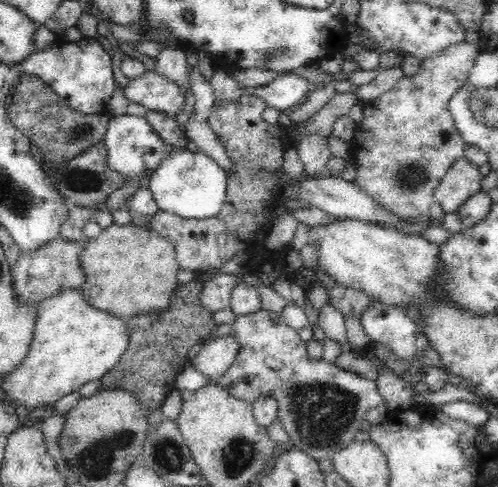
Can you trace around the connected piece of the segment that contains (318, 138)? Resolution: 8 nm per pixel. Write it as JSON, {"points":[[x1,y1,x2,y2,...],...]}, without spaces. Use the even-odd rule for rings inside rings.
{"points":[[316,134,302,137,296,148,309,177,320,176,331,158,328,150,328,137]]}

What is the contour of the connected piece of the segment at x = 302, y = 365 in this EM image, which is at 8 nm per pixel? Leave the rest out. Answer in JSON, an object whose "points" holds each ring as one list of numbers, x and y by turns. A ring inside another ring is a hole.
{"points":[[261,309,259,312,238,316,235,318,232,333,241,347,234,364,218,379,217,385,232,396,250,402,272,395,278,403,277,418,284,425,295,449,308,453,317,462,332,460,334,453,350,444,355,439,356,431,362,428,366,412,383,403,376,381,360,378,360,375,324,359,310,360,307,355,307,342,299,337,299,331,286,324,280,313]]}

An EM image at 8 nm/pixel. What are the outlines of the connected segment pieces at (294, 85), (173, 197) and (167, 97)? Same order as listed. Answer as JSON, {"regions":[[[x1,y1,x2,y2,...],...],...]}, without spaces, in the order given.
{"regions":[[[285,73,264,86,254,87,254,94,258,95,265,102,266,106,271,106,282,114,284,110,302,103,312,89,313,86,306,79,294,73]],[[176,148,162,160,150,176,149,192,159,211,175,215,179,220,208,218,220,212,227,195,228,176,213,158,201,150,196,152]],[[146,71,130,80,123,91,130,103,142,104,149,111,163,112,172,118,176,118,184,108,182,88,155,71]]]}

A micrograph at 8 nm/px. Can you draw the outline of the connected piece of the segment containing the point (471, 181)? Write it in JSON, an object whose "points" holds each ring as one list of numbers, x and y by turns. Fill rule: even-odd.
{"points":[[464,156,456,159,436,186,435,203,442,207,444,213,456,213,470,196,481,192,482,179,479,168,472,161]]}

